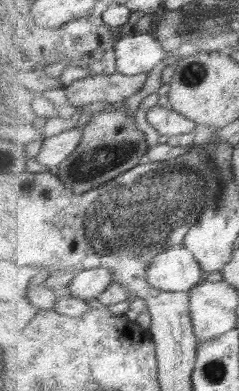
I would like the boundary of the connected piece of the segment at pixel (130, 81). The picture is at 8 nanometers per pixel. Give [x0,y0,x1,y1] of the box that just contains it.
[66,72,148,107]

